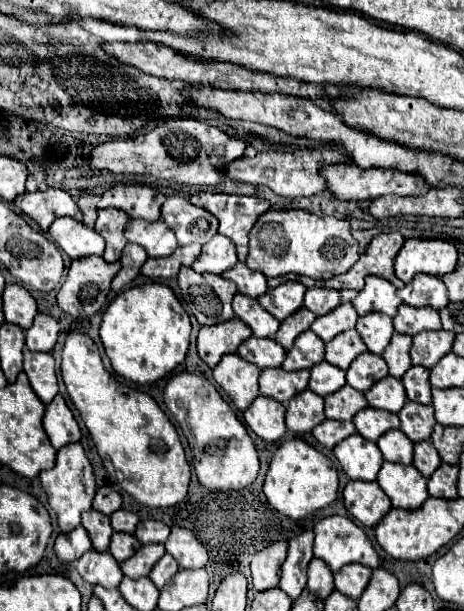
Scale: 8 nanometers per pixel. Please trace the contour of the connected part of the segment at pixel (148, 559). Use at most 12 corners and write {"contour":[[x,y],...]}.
{"contour":[[144,544],[120,568],[134,580],[148,576],[166,552],[164,544]]}

